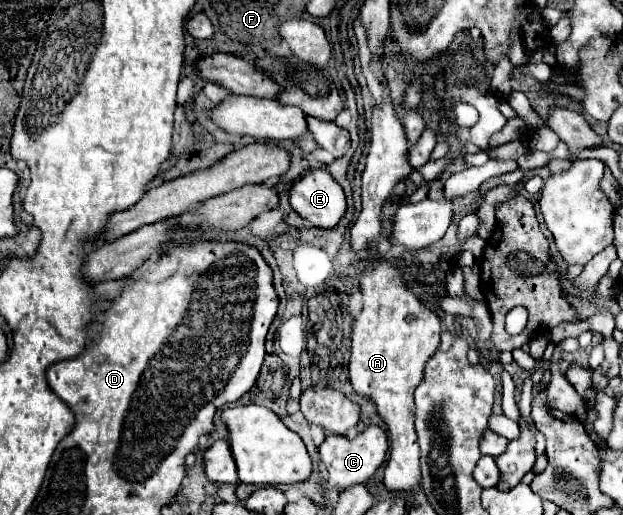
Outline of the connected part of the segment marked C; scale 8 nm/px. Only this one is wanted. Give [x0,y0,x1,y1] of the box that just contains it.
[319,425,389,491]

